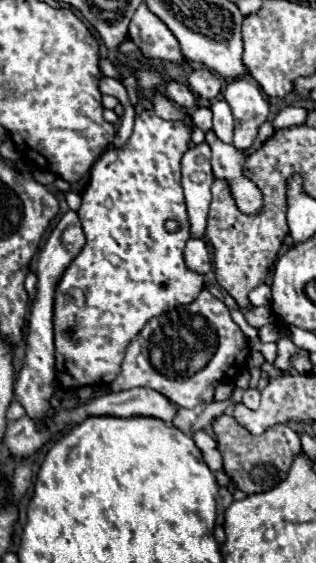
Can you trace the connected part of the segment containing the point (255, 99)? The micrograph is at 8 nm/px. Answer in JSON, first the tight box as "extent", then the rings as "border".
{"extent":[224,78,270,150],"border":[[[248,78],[228,82],[224,100],[230,104],[236,122],[234,146],[246,150],[254,142],[258,128],[270,118],[270,104],[264,100],[260,86]]]}

